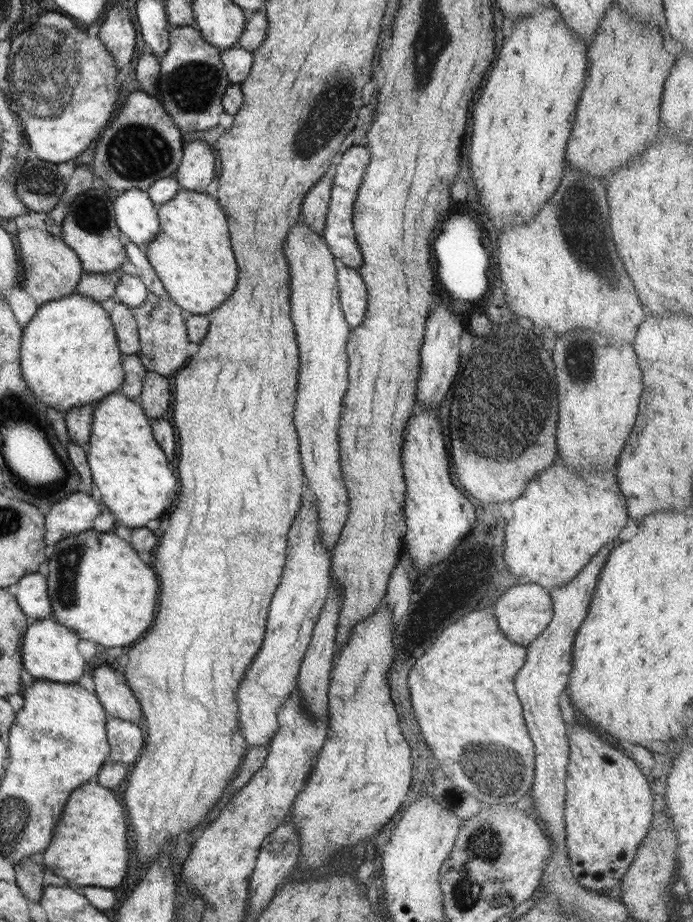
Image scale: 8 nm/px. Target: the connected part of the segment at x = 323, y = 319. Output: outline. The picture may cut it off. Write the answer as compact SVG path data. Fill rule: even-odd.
M326 173L316 186L312 186L302 200L302 218L306 220L296 224L289 230L283 246L284 257L289 266L289 301L290 316L296 333L299 350L300 366L297 380L297 397L294 415L295 429L299 440L299 454L303 466L305 485L308 488L306 498L312 499L318 512L321 537L327 549L331 552L344 528L348 518L348 491L342 479L340 468L339 438L337 435L340 422L340 409L343 408L342 399L346 394L349 383L348 355L345 349L352 326L345 319L339 301L339 284L337 281L337 264L332 251L323 239L321 232L325 227L325 218L331 199L333 176Z

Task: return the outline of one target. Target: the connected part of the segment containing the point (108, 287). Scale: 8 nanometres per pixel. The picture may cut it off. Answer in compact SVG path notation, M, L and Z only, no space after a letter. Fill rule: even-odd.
M121 268L107 273L84 272L77 284L76 293L96 300L97 303L102 303L104 299L112 298L123 274L124 271Z

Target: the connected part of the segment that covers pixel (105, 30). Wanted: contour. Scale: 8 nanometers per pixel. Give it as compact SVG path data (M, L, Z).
M116 2L108 8L98 36L112 53L118 68L128 64L136 49L136 28L130 20L130 13L124 8L124 2Z

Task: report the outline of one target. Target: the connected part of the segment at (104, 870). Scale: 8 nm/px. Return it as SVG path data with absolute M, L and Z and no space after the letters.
M108 760L98 771L96 778L98 778L98 784L84 783L80 785L78 790L72 791L72 796L69 796L68 804L66 804L66 808L62 812L62 818L58 820L58 824L54 828L52 842L50 842L50 846L42 854L42 862L56 876L62 876L68 882L74 882L71 885L76 888L80 886L116 888L126 878L126 870L128 870L130 848L128 848L126 832L130 832L130 824L128 824L127 812L124 812L124 806L116 800L116 795L111 791L112 788L116 788L118 784L122 784L128 778L127 765Z

